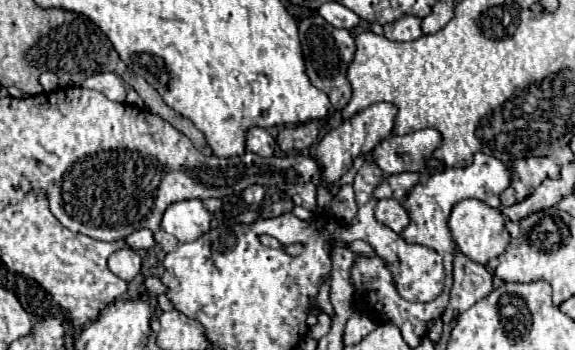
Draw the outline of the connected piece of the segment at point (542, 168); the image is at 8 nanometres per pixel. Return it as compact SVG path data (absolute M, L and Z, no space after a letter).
M529 156L507 162L511 172L511 184L501 192L501 206L511 206L513 202L521 202L527 198L543 180L559 178L559 164L551 156Z

